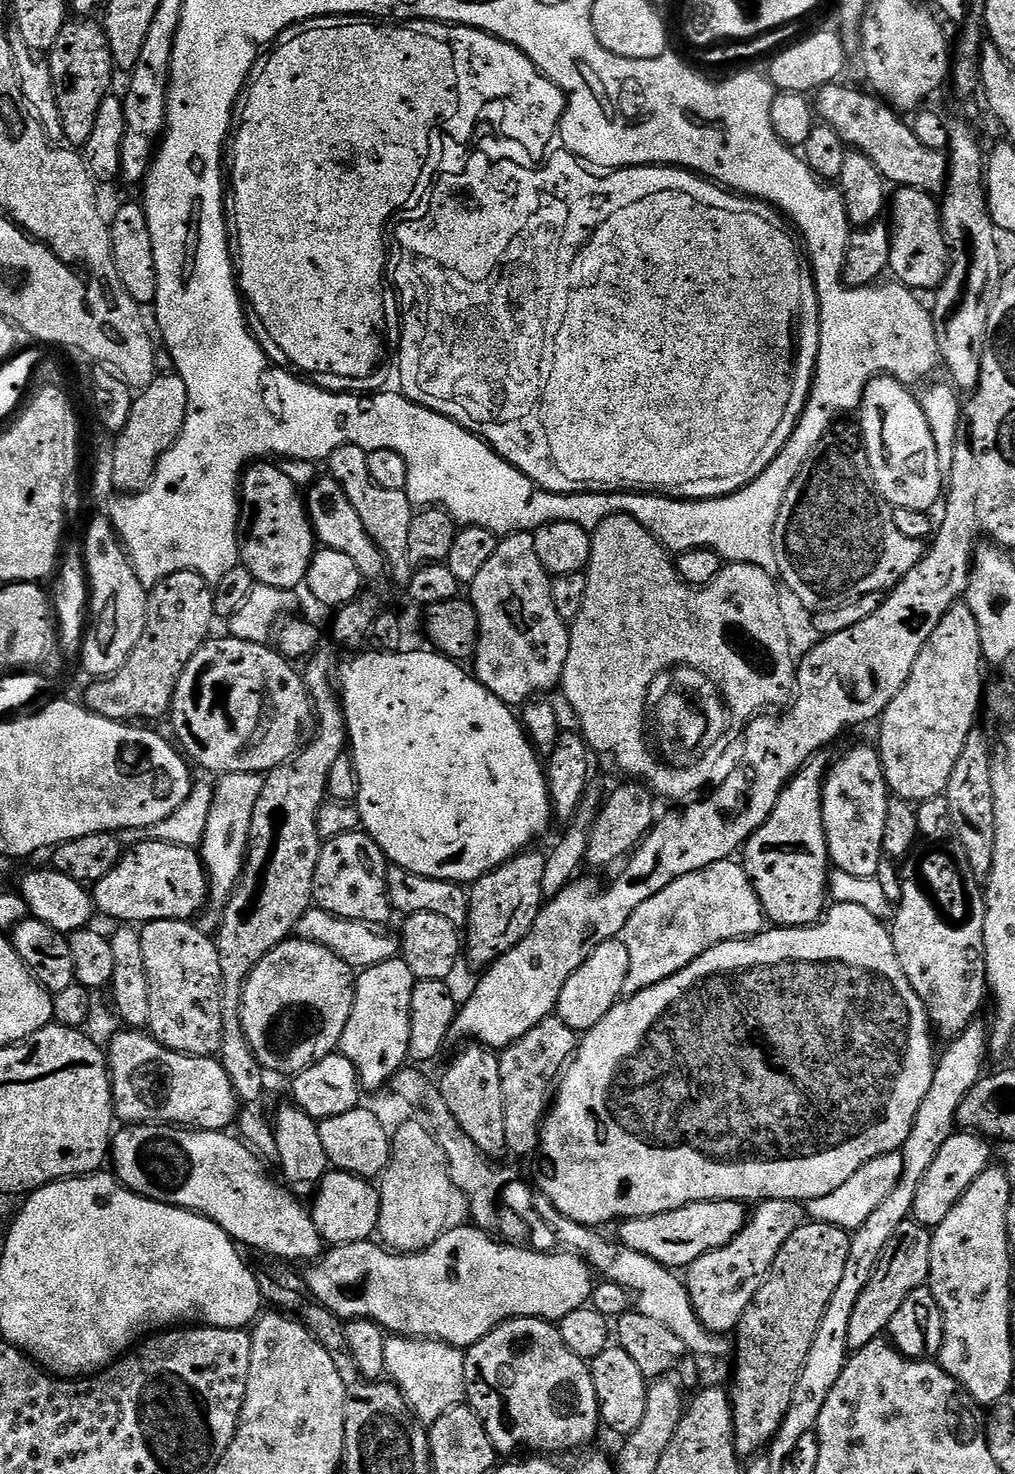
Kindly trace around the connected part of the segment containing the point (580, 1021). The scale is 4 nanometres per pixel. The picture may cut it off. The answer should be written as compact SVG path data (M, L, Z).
M623 939L602 942L602 946L598 946L598 950L594 950L594 954L590 954L586 962L582 962L582 966L574 970L574 974L570 974L566 986L562 986L555 1015L559 1016L562 1022L566 1022L566 1026L570 1026L572 1032L588 1032L594 1026L598 1026L602 1018L606 1018L606 1014L614 1005L621 1003L629 974L630 950L626 950Z

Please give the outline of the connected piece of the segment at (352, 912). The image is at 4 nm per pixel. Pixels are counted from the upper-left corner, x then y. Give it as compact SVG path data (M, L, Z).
M363 830L323 841L318 854L318 870L314 870L312 899L315 907L343 920L384 926L394 916L392 903L388 901L389 867L388 857Z

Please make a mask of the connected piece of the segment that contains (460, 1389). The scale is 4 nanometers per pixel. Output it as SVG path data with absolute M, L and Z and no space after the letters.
M396 1334L386 1339L386 1376L404 1395L404 1400L412 1409L412 1415L421 1424L430 1426L465 1399L464 1357L465 1353L461 1349L451 1348L440 1340L413 1340Z

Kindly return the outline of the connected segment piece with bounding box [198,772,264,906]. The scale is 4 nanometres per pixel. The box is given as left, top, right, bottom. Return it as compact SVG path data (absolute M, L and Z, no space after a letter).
M229 772L219 777L215 785L213 805L203 843L198 851L208 871L210 900L214 905L224 906L236 890L240 876L244 873L244 861L248 858L248 839L254 818L258 796L262 794L264 776L255 772Z

